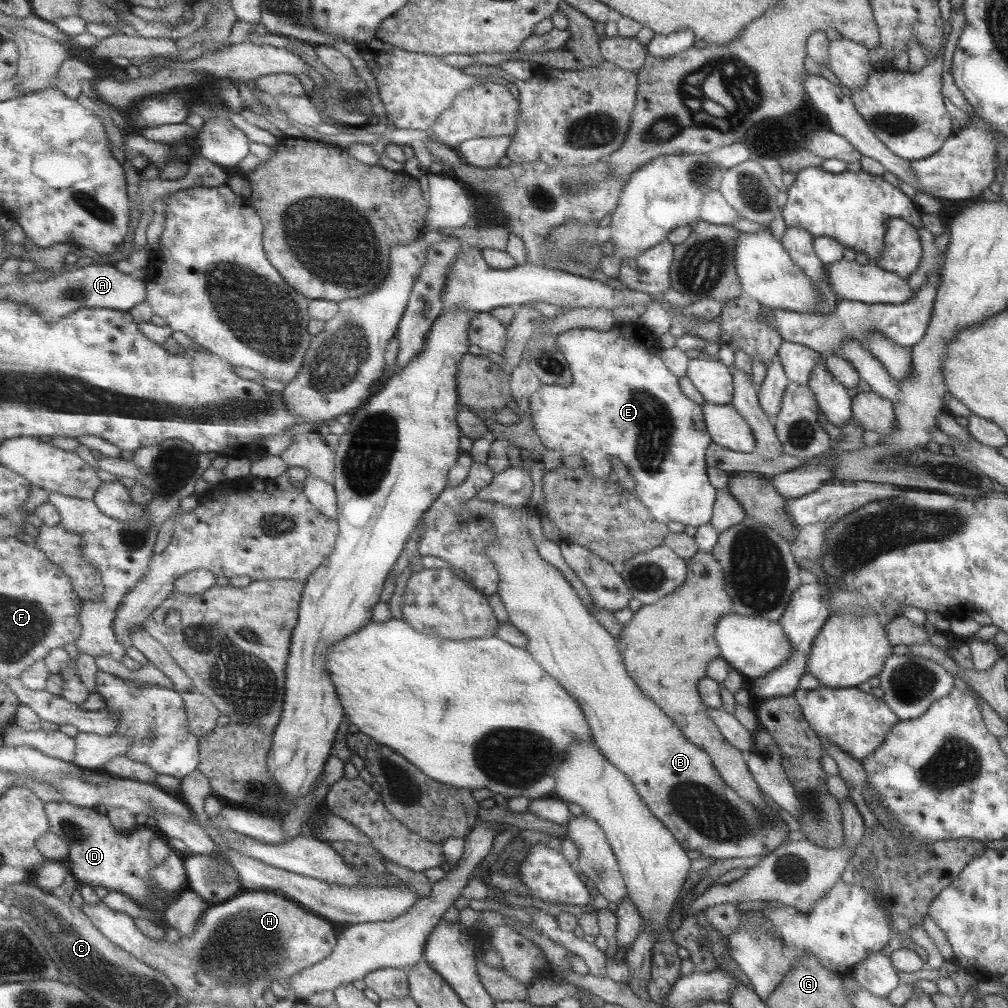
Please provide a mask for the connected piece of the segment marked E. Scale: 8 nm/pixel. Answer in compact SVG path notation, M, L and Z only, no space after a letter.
M624 323L617 324L611 327L611 329L606 331L595 330L591 328L574 328L563 332L557 336L557 350L561 351L567 357L569 361L571 370L573 371L574 380L573 384L570 385L543 385L539 391L535 392L531 397L532 416L533 416L533 426L537 430L537 434L541 436L544 449L549 448L557 451L562 458L567 456L579 456L581 462L583 463L583 469L589 471L594 478L602 479L607 482L616 482L616 475L612 472L610 459L617 458L623 466L627 469L629 475L635 482L634 494L641 500L645 509L649 511L652 518L661 524L669 524L671 522L677 522L683 526L699 527L710 523L712 518L712 507L714 501L716 500L717 491L711 486L708 481L706 474L706 466L704 460L704 452L707 445L711 443L710 435L706 430L706 424L704 423L704 418L702 415L701 406L695 404L692 400L689 400L687 396L683 396L681 389L679 388L678 377L671 374L671 370L667 370L667 367L663 364L663 361L659 360L659 356L651 350L655 350L655 346L651 348L645 346L645 342L641 342L637 336L623 336L623 334L633 334L635 332L636 323Z

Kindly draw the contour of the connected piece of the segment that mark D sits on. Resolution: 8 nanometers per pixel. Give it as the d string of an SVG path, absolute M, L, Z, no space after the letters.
M47 801L47 816L51 820L52 831L71 843L71 874L79 882L93 886L103 886L107 890L122 892L128 899L145 907L161 895L155 886L157 863L149 856L151 840L159 832L154 827L140 827L131 832L119 832L108 814L100 814L96 808L75 806L71 802Z

